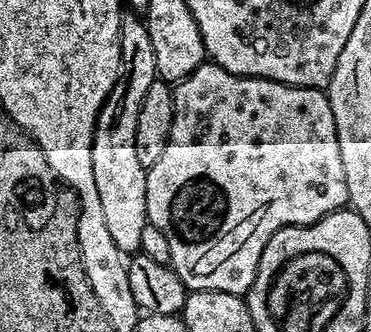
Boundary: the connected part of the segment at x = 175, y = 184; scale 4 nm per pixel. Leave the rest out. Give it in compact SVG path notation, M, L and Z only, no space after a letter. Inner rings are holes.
M211 62L199 64L185 80L177 83L172 90L172 101L174 118L166 150L162 150L162 158L158 158L158 162L154 162L152 167L147 169L148 223L158 226L158 230L162 230L162 235L166 237L172 259L170 267L176 271L185 288L193 292L218 290L244 296L254 282L262 250L266 250L266 242L270 242L274 233L293 224L313 224L326 214L341 211L348 204L346 174L342 170L342 154L338 154L338 134L334 130L334 114L330 114L330 102L319 88L299 88L277 80L260 80L257 76L235 76L230 74L230 70L222 70L222 66Z

